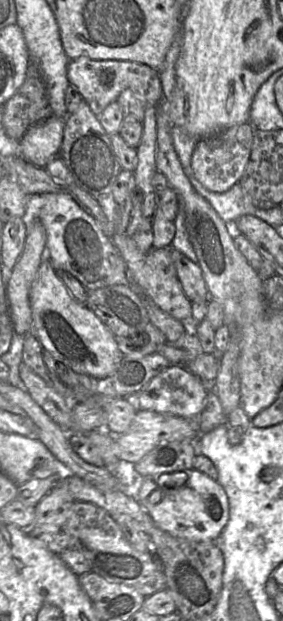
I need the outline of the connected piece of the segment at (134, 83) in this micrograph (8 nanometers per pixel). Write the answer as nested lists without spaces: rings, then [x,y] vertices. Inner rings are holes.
[[[79,57],[69,61],[67,76],[69,83],[78,89],[96,116],[101,115],[110,103],[117,101],[119,94],[125,89],[131,89],[146,106],[156,107],[163,101],[160,71],[145,64],[124,60],[93,60],[88,57]]]

